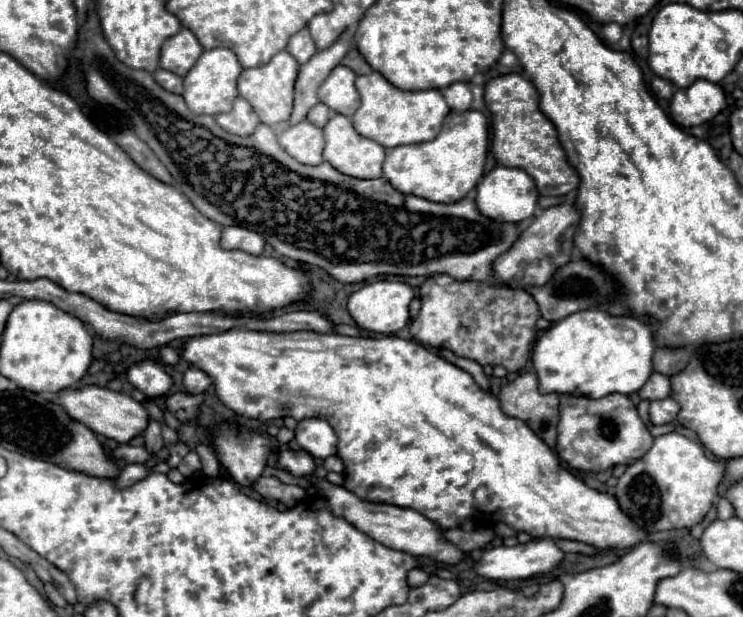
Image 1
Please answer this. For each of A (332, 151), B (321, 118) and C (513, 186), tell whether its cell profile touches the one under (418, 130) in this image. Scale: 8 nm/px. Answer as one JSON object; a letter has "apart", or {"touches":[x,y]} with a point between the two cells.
{"A":{"touches":[366,137]},"B":"apart","C":"apart"}

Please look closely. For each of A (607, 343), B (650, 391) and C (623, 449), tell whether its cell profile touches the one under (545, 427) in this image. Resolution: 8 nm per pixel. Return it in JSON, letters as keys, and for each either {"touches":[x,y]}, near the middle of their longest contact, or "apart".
{"A":{"touches":[538,384]},"B":"apart","C":{"touches":[557,422]}}

